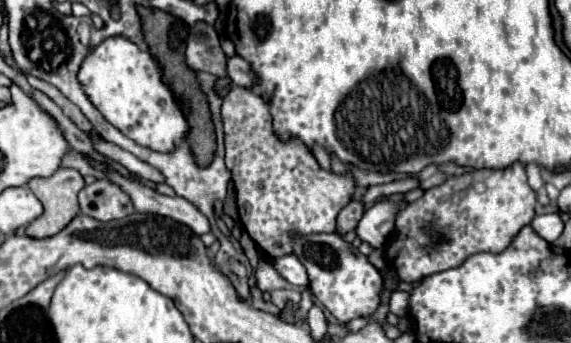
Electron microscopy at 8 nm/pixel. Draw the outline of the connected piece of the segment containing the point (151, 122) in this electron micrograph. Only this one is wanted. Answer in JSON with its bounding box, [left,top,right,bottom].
[78,36,190,152]

